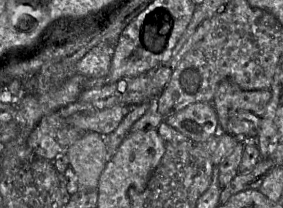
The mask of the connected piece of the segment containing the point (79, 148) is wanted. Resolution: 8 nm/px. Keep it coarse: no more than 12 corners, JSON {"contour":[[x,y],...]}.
{"contour":[[87,132],[67,152],[80,189],[97,189],[111,159],[106,139]]}

